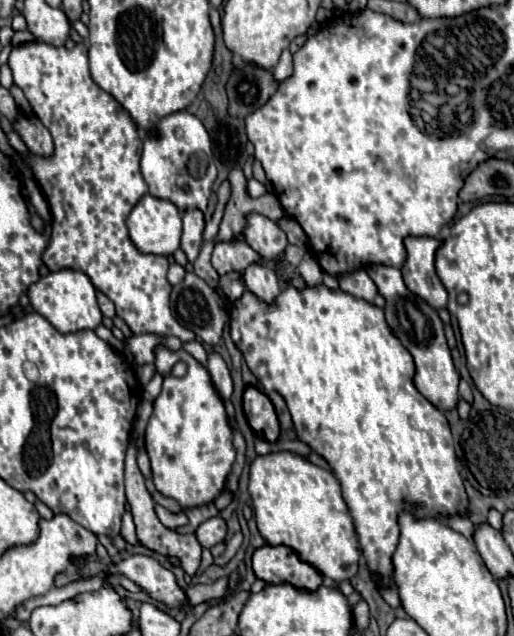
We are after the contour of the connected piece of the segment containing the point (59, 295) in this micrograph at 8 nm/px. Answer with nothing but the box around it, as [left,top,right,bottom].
[28,270,102,332]

